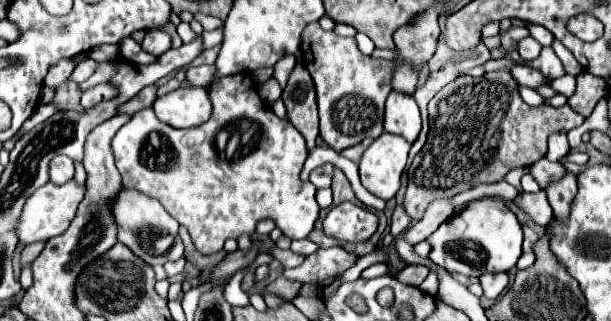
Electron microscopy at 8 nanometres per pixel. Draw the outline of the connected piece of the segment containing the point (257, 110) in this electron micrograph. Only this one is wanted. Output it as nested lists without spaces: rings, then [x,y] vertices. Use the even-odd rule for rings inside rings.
[[[232,74],[218,78],[214,84],[208,86],[208,96],[212,100],[212,116],[208,122],[196,128],[176,130],[160,122],[152,114],[152,108],[146,108],[136,112],[132,120],[118,130],[112,140],[112,148],[116,154],[116,168],[122,174],[122,184],[160,200],[168,214],[182,226],[186,226],[200,254],[216,254],[222,250],[224,240],[238,238],[240,234],[254,234],[258,220],[264,218],[272,218],[276,226],[284,232],[284,236],[292,240],[306,238],[314,228],[320,207],[315,198],[316,187],[310,182],[300,182],[300,170],[308,156],[302,134],[288,120],[280,120],[276,114],[272,114],[272,110],[258,96],[258,90],[248,74]],[[236,120],[250,120],[260,124],[260,140],[258,144],[254,144],[254,148],[260,152],[234,152],[234,156],[228,158],[216,148],[216,134],[226,124]],[[150,158],[158,160],[158,168],[152,168],[148,164]]]

